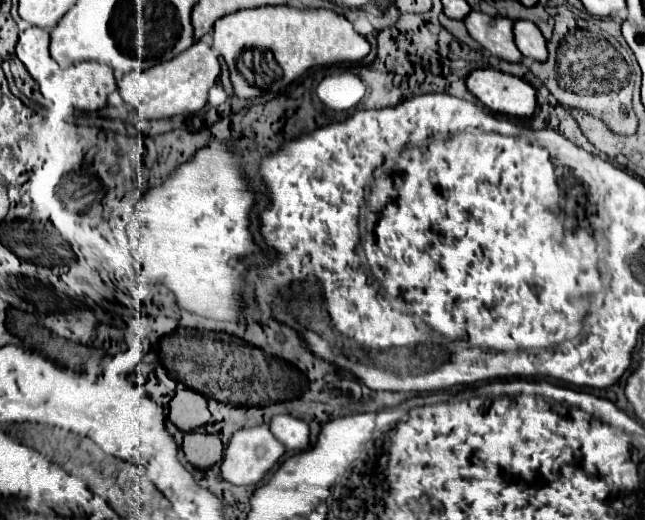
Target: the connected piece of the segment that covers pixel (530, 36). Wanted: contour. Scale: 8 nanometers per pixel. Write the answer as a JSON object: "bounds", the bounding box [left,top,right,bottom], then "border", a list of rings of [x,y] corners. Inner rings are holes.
{"bounds":[514,21,546,61],"border":[[[514,21],[514,43],[518,51],[532,61],[546,61],[546,39],[532,21]]]}

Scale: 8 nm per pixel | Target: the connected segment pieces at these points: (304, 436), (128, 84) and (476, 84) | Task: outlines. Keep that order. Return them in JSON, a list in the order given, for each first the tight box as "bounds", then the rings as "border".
[{"bounds":[268,415,310,451],"border":[[[276,415],[272,417],[268,427],[274,433],[274,437],[290,451],[304,451],[310,443],[308,425],[292,415]]]},{"bounds":[118,41,220,119],"border":[[[196,41],[190,49],[180,53],[178,57],[164,61],[162,65],[154,65],[144,71],[130,71],[118,81],[118,91],[126,103],[130,103],[140,119],[162,119],[172,117],[182,111],[200,111],[206,105],[208,89],[214,85],[220,75],[218,55],[202,41]]]},{"bounds":[466,69,536,119],"border":[[[476,69],[466,79],[470,93],[494,113],[516,119],[530,119],[536,109],[536,89],[520,77],[496,71]]]}]

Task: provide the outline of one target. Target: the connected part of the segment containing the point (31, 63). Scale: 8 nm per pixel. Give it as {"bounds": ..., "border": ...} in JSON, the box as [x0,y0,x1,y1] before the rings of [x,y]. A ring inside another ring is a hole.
{"bounds":[16,27,60,81],"border":[[[28,27],[24,33],[20,33],[20,39],[16,43],[18,59],[36,81],[46,79],[60,69],[58,63],[50,57],[48,43],[50,35],[40,27]]]}

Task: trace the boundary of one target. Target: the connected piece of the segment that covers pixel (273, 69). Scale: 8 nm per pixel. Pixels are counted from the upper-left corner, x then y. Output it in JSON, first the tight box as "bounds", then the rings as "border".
{"bounds":[214,5,370,99],"border":[[[274,5],[244,9],[218,19],[214,25],[214,49],[230,69],[234,93],[248,99],[286,87],[310,67],[360,61],[370,53],[370,43],[336,11]]]}

